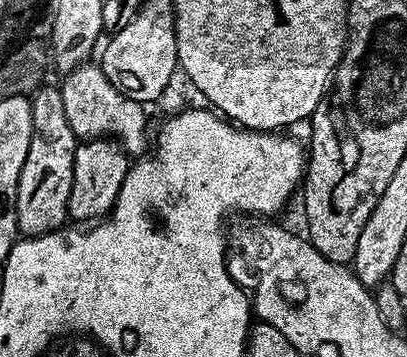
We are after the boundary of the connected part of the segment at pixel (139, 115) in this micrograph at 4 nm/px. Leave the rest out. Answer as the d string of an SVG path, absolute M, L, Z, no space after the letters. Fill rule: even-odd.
M86 61L74 71L68 72L62 79L65 80L60 80L59 86L63 97L63 113L67 117L67 125L78 140L112 137L133 157L140 156L146 150L146 108L123 97L123 93L119 93L119 89L115 89L111 81L107 81L107 77L96 62Z

